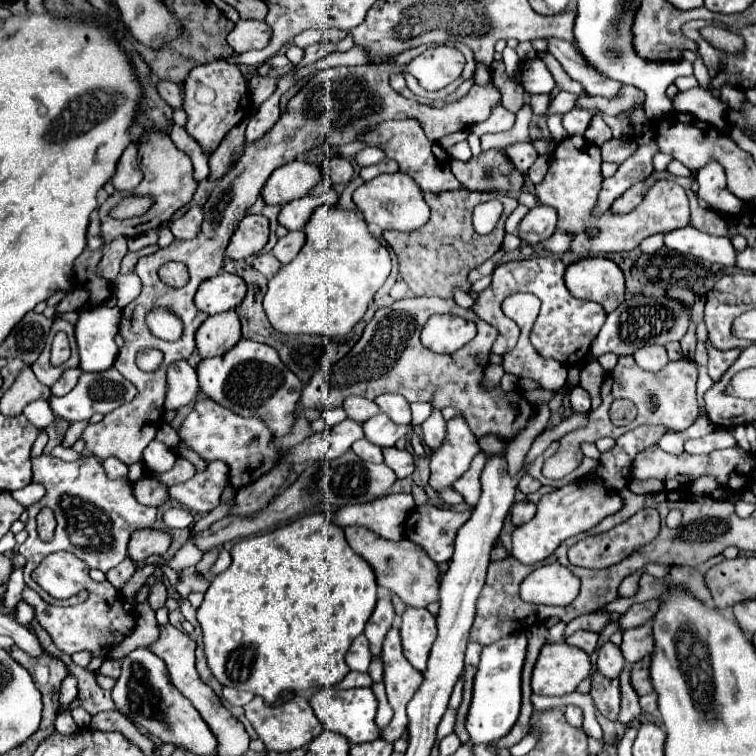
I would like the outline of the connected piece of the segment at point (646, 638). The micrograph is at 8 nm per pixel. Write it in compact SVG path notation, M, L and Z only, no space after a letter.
M640 625L640 627L624 631L624 641L622 641L620 649L628 663L636 663L642 657L650 655L654 651L652 625Z

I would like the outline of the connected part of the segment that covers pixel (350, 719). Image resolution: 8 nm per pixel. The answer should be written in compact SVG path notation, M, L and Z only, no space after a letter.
M324 689L318 691L316 695L310 697L310 705L318 719L322 721L324 729L332 729L334 733L344 735L352 745L354 743L368 743L378 739L378 727L374 723L376 709L378 709L378 699L372 693L372 689Z

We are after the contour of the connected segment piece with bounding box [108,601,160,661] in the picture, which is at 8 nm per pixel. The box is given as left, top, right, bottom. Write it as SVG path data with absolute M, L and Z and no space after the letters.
M140 601L136 605L134 619L136 619L136 629L128 637L124 637L124 641L120 641L118 647L112 649L112 653L108 657L110 661L122 661L124 655L128 655L130 651L134 651L138 647L148 647L158 641L160 627L158 627L154 611L150 609L150 605L146 601Z

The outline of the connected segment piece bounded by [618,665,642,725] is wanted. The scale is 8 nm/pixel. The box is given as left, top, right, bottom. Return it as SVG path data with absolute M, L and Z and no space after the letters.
M626 665L626 669L620 673L620 691L622 691L622 709L620 709L618 721L626 725L636 717L640 717L642 713L638 703L638 693L630 685L630 665Z

